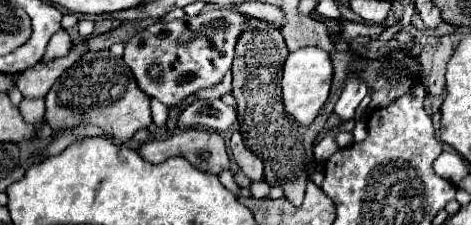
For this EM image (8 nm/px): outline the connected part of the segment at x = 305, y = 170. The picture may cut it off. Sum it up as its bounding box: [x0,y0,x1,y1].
[233,19,323,207]

